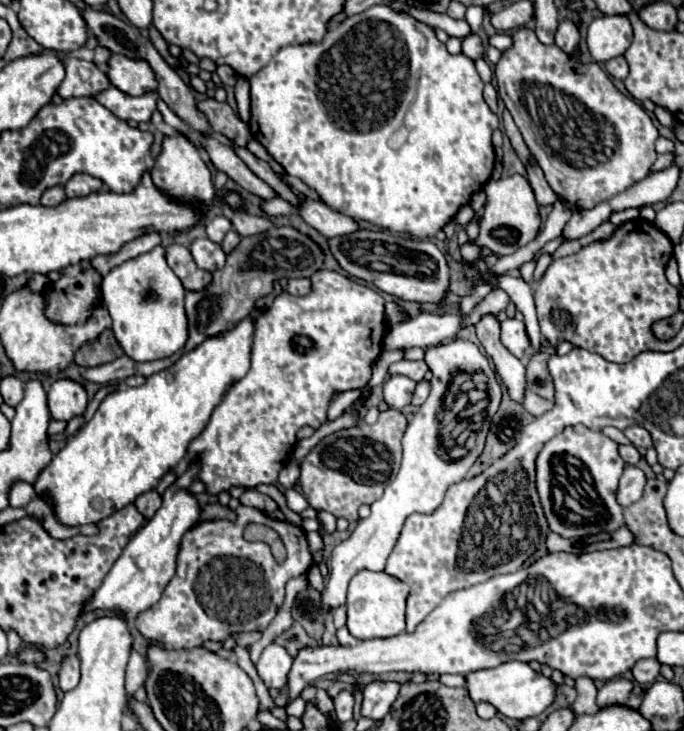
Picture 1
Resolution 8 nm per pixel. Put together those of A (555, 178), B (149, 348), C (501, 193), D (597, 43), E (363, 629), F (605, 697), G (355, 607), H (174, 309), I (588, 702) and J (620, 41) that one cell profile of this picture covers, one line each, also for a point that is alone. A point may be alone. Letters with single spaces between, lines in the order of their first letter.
A
B H
C
D J
E G
F
I

